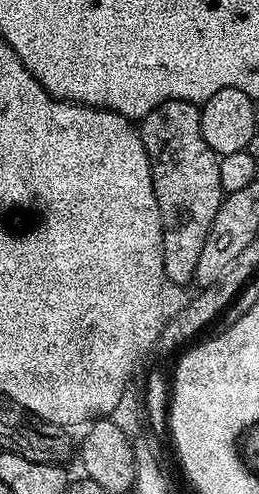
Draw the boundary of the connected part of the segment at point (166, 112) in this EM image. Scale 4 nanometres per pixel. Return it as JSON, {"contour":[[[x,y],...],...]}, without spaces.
{"contour":[[[170,99],[157,109],[153,109],[138,128],[140,137],[147,150],[151,162],[153,189],[157,197],[157,205],[163,222],[163,273],[168,284],[188,283],[195,277],[197,257],[201,257],[201,249],[205,249],[205,237],[209,237],[209,229],[213,225],[213,217],[217,217],[217,209],[224,201],[221,189],[221,173],[219,172],[219,156],[205,141],[201,133],[200,108],[184,99]]]}

